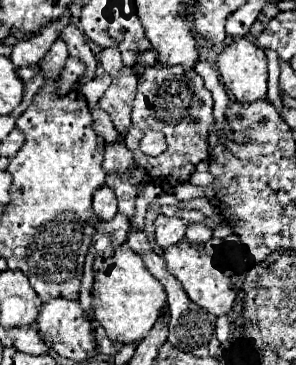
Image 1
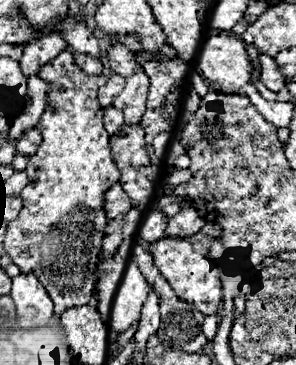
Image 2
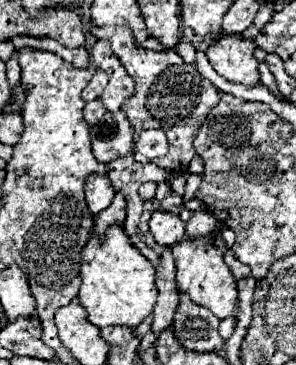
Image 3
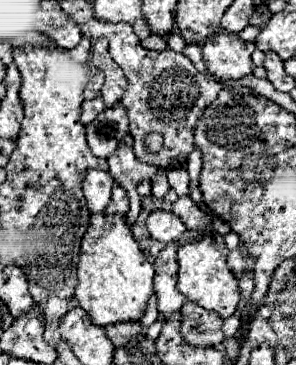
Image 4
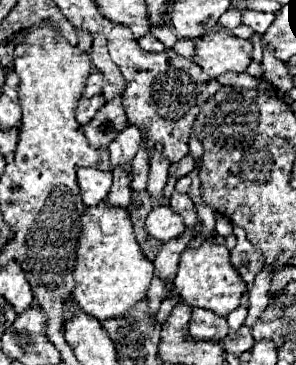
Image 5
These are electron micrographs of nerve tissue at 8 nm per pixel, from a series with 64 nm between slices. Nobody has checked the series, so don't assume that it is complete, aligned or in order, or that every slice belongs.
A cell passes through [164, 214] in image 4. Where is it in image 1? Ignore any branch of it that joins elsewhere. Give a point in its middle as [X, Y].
[169, 231]

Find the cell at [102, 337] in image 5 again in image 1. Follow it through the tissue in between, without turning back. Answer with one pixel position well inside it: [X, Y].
[63, 325]

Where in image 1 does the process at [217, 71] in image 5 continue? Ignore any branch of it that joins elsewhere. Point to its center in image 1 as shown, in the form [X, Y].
[242, 66]

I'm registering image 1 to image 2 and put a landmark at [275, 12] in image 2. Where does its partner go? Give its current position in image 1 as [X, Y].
[286, 14]

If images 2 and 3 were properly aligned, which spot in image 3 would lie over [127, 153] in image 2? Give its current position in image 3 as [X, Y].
[112, 150]

